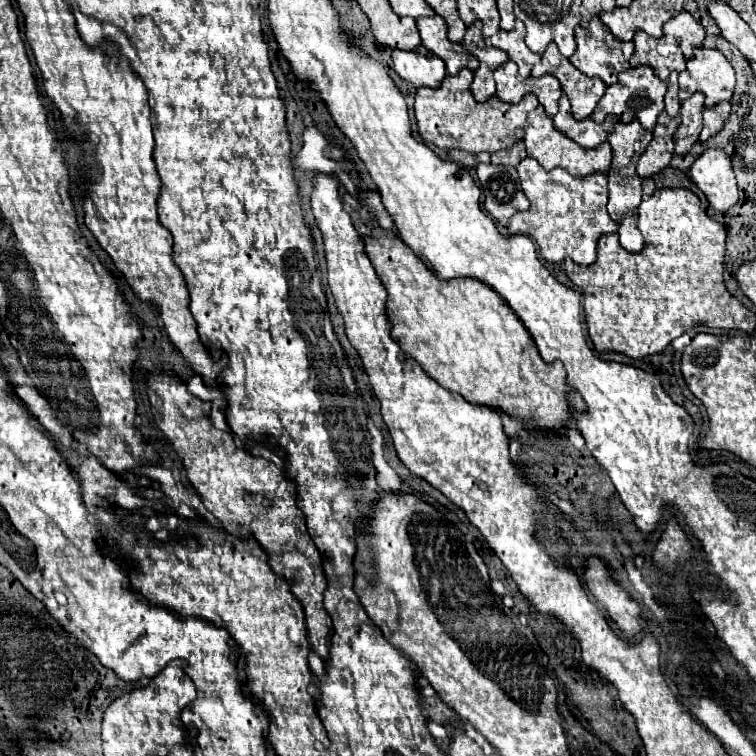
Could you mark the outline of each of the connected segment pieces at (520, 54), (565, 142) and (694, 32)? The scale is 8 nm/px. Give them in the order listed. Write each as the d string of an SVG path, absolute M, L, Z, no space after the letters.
M518 22L518 26L510 32L500 30L498 34L490 36L484 40L488 46L496 46L502 48L510 60L514 60L518 64L518 76L524 80L530 76L530 70L534 64L540 62L540 56L534 54L526 42L524 42L524 26Z
M538 106L534 112L528 114L526 128L524 128L524 144L526 144L528 156L534 158L544 170L564 168L564 170L568 170L572 176L586 178L586 176L596 174L596 172L608 172L608 168L610 168L612 150L610 150L610 144L608 144L608 142L600 144L596 150L584 150L584 148L580 148L576 142L568 140L562 132L558 132L558 130L554 128L552 118L550 118L540 106Z
M680 12L678 16L674 16L672 20L668 20L664 26L664 34L666 36L674 36L678 40L678 46L684 52L684 58L692 58L692 50L698 48L704 42L704 28L692 18L692 14L688 12Z

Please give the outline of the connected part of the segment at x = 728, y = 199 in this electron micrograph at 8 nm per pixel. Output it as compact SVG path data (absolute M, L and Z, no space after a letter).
M708 148L688 170L690 180L706 194L710 208L726 212L738 202L738 188L730 156L720 148Z

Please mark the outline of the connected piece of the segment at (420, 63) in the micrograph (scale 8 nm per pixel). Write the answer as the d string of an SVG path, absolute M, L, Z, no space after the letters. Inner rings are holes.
M422 44L414 50L392 50L392 62L396 74L402 80L414 84L416 88L436 88L446 76L444 62L436 54L426 50Z

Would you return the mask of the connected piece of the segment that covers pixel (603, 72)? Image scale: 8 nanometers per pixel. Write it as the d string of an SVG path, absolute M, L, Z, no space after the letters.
M596 18L588 28L576 26L576 52L570 62L590 78L600 78L606 86L616 84L622 70L628 70L630 56L634 52L632 42L618 42Z

